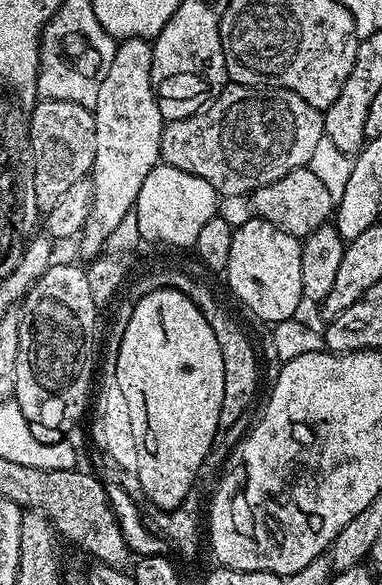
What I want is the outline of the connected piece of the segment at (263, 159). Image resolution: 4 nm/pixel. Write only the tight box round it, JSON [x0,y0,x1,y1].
[159,84,325,198]

